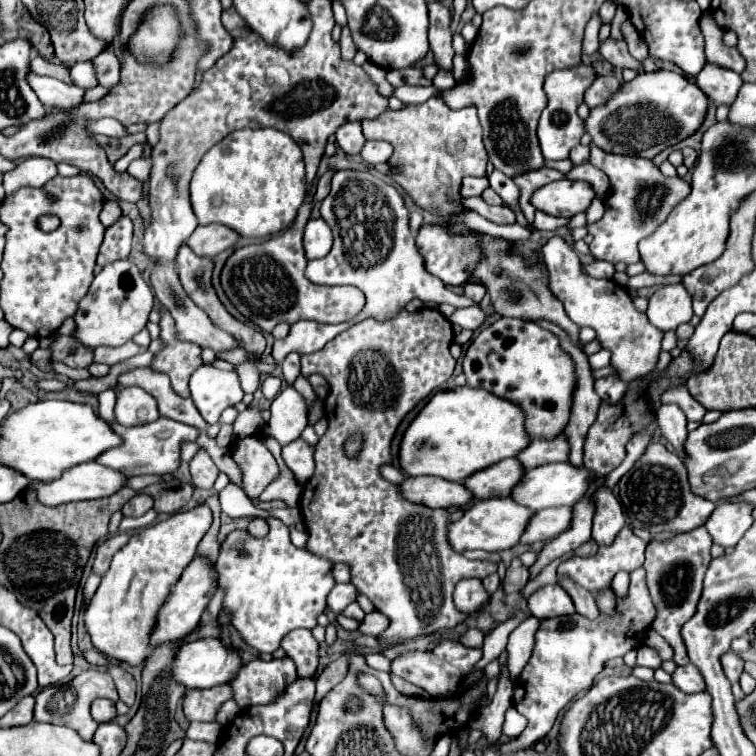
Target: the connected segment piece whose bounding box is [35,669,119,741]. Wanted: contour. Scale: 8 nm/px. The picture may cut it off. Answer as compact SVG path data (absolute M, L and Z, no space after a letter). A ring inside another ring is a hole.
M89 669L89 671L83 671L81 675L77 675L75 679L71 679L69 683L65 685L51 685L51 687L45 687L41 693L35 695L35 721L43 721L43 723L57 723L57 725L67 725L71 729L75 729L81 739L85 741L91 741L93 739L93 733L95 729L91 729L89 721L91 721L91 701L97 699L97 697L107 697L111 701L117 701L117 691L115 691L115 683L113 679L105 673L105 671L99 671L99 669Z

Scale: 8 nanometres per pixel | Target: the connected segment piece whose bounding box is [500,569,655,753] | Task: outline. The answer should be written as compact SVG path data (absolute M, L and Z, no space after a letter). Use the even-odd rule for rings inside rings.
M637 569L631 573L629 595L617 599L621 603L621 615L617 619L605 619L601 615L597 623L581 615L565 615L545 619L535 635L535 649L515 683L513 707L527 717L525 731L516 739L500 745L503 753L515 752L533 746L541 737L545 737L559 715L559 711L579 693L589 691L595 675L603 669L603 663L613 657L623 657L627 651L643 643L643 635L655 619L655 607L645 583L645 571ZM537 707L537 709L535 709ZM529 709L529 711L527 711Z

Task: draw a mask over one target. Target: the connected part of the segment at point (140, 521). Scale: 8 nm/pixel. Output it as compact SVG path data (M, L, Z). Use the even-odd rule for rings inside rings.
M155 509L147 511L141 517L123 517L121 523L119 523L119 533L131 533L131 531L137 531L141 527L147 527L147 525L151 525L155 521L155 517L157 517Z

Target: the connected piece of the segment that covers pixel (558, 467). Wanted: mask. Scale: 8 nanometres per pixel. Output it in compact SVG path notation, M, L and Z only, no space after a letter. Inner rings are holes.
M549 463L537 469L529 469L521 479L521 483L513 487L511 499L515 499L515 503L531 511L541 511L549 507L573 507L579 499L583 499L587 489L589 489L589 471L585 467L577 469L571 467L569 463Z

